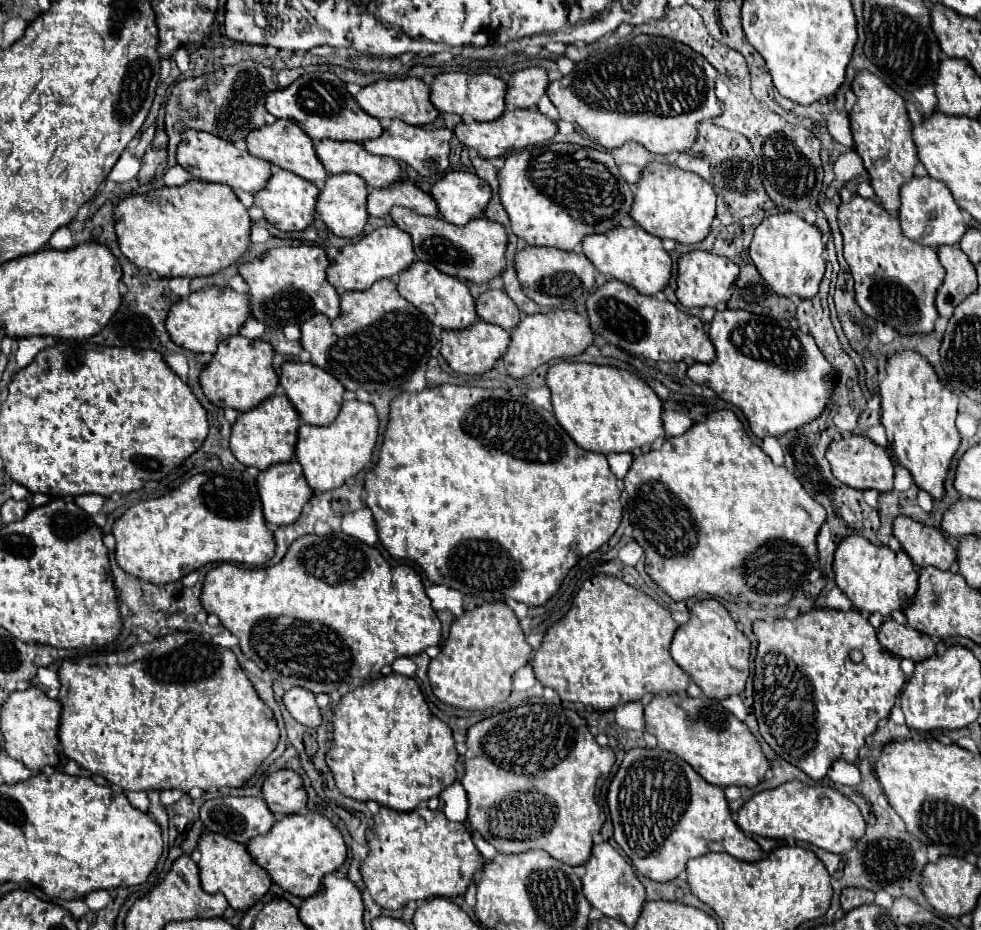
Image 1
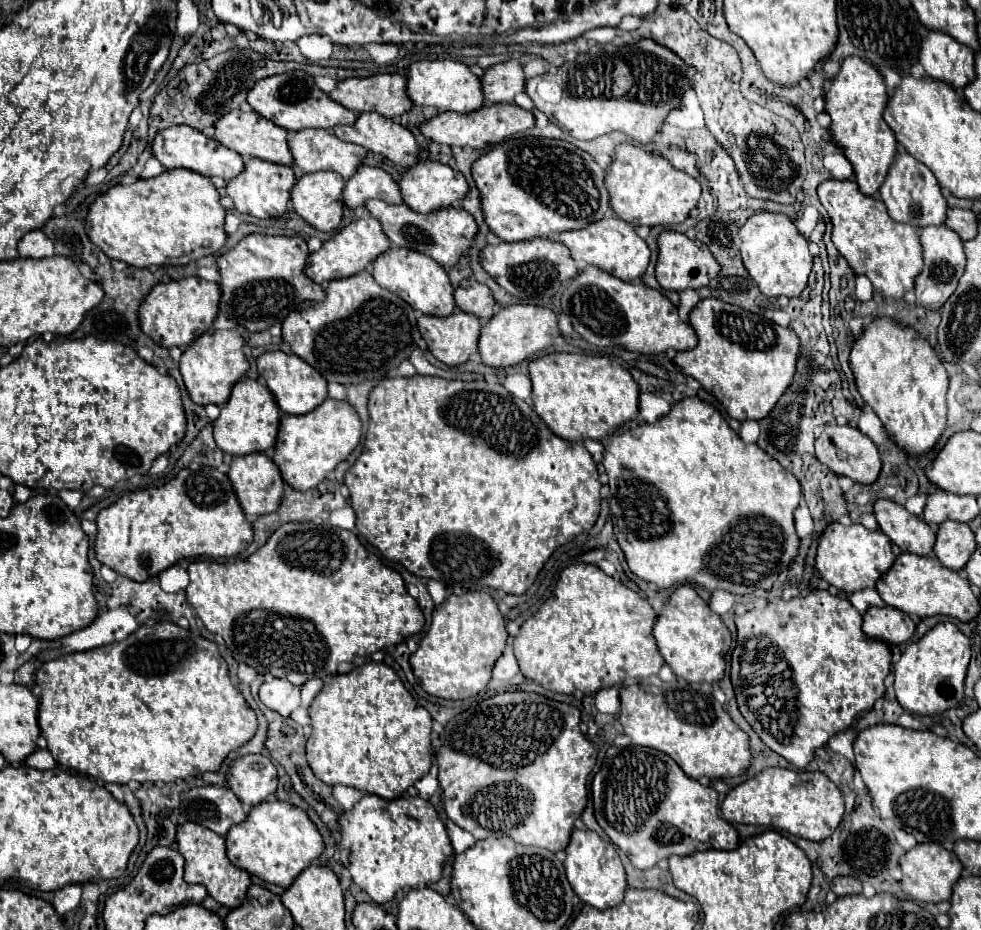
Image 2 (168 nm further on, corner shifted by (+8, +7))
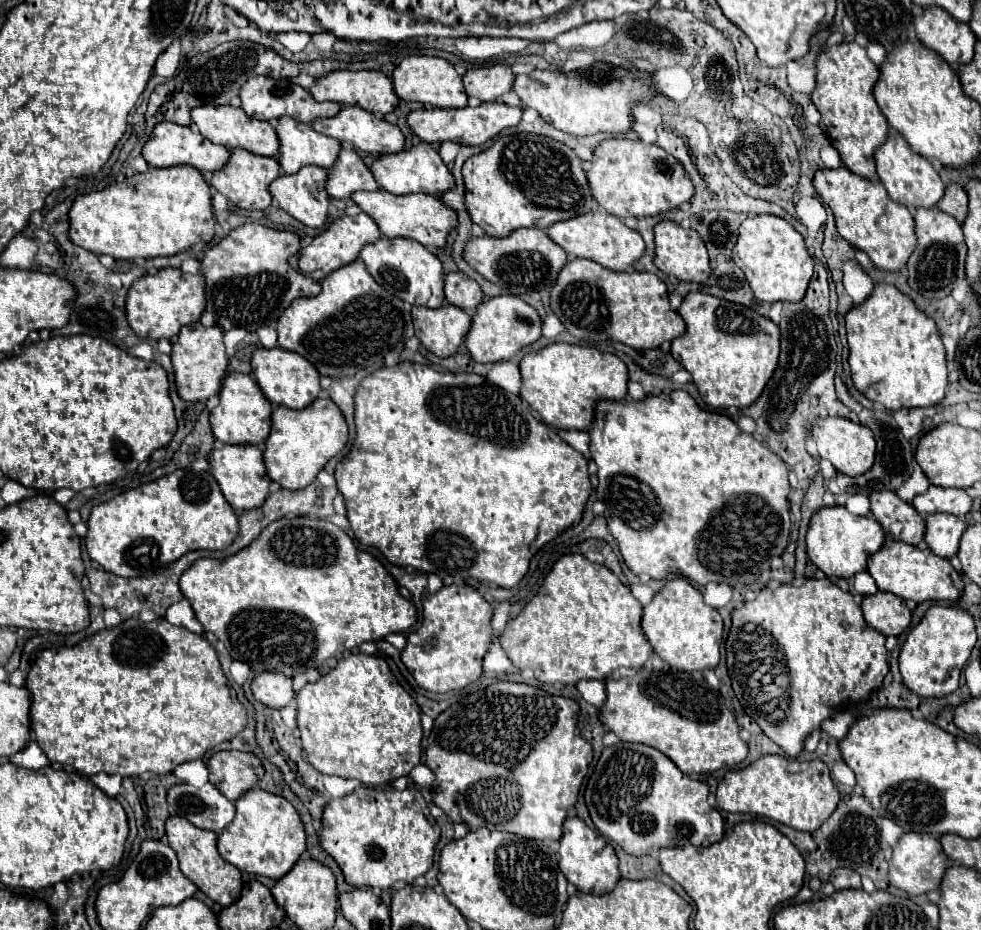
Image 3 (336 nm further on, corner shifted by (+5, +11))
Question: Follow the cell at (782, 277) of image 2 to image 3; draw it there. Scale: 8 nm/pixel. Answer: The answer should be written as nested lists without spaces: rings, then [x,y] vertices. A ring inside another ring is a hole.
[[[751,214],[739,226],[739,240],[733,248],[735,264],[743,268],[751,290],[761,302],[797,302],[805,296],[813,274],[813,258],[807,252],[803,236],[783,218],[773,214]]]

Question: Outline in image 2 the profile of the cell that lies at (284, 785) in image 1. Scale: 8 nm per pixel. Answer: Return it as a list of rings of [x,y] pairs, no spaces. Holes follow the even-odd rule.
[[[264,754],[240,756],[228,764],[226,786],[246,808],[256,806],[276,792],[276,768]]]

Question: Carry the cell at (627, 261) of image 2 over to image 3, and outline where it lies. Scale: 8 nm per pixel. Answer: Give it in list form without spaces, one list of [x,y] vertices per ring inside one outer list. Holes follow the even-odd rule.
[[[605,210],[589,212],[585,216],[563,220],[557,224],[551,224],[547,230],[549,238],[557,242],[567,254],[573,254],[577,258],[589,258],[593,262],[603,264],[609,270],[629,270],[643,254],[645,254],[645,242],[637,230],[627,228],[619,218],[607,214]]]

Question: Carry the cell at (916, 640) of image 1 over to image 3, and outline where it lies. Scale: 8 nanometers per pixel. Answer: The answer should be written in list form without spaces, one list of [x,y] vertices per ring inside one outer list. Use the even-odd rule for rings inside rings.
[[[887,592],[867,596],[861,604],[867,624],[883,636],[899,636],[911,624],[911,612],[905,602]]]

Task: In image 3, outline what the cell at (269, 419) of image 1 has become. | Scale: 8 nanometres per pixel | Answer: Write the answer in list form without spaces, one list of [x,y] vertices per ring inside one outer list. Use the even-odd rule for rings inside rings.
[[[231,372],[223,380],[219,392],[219,406],[211,412],[211,428],[219,442],[223,444],[263,444],[271,432],[271,404],[263,396],[255,378],[249,374]]]

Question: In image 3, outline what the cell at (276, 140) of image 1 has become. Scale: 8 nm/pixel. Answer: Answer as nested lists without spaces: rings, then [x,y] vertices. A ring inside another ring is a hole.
[[[209,104],[209,106],[201,106],[201,108],[193,108],[191,118],[197,124],[199,132],[215,144],[223,144],[229,150],[231,148],[243,148],[243,150],[249,150],[249,152],[259,154],[259,156],[279,158],[279,136],[275,132],[275,128],[267,120],[257,120],[253,116],[247,116],[243,108]]]

